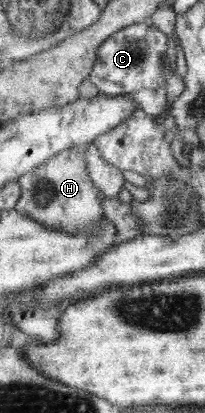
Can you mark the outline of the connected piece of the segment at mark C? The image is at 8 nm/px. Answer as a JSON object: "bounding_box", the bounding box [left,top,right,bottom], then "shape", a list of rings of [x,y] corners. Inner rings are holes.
{"bounding_box":[90,23,168,96],"shape":[[[135,23],[111,35],[100,46],[90,80],[98,87],[100,94],[108,96],[126,95],[140,89],[166,87],[164,67],[168,53],[168,37],[154,24]]]}

